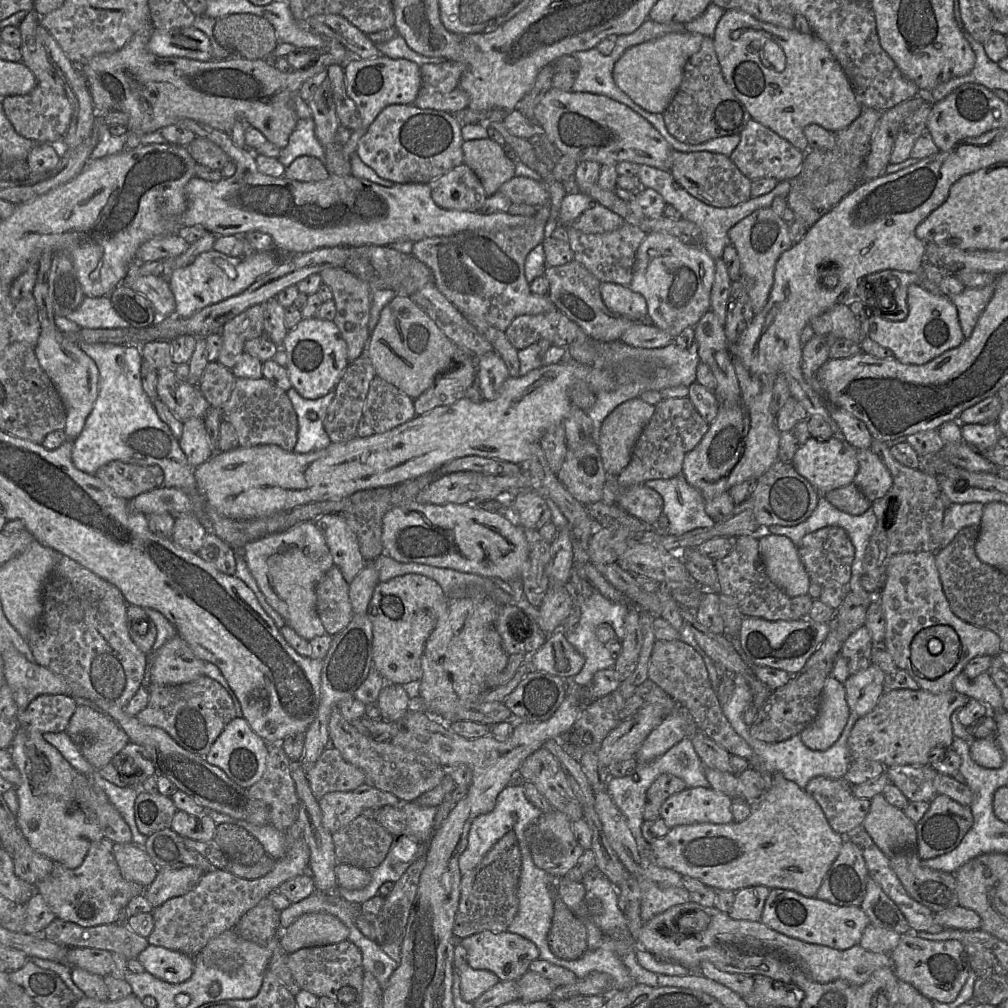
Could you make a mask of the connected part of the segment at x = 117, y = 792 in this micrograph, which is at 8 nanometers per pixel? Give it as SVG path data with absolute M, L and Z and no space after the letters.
M93 769L90 775L85 776L94 786L104 791L110 803L119 811L130 828L132 843L143 848L148 836L140 833L134 814L134 804L139 788L128 786L120 788L105 780L97 769Z

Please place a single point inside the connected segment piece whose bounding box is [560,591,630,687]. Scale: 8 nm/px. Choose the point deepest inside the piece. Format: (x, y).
(595, 610)

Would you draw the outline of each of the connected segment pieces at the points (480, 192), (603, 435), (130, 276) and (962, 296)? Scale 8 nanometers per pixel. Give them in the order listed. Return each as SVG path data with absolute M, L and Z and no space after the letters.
M465 164L428 185L434 203L445 210L477 212L488 198L477 175Z
M634 398L605 418L600 427L598 448L609 478L617 477L628 465L633 446L654 411L654 406Z
M134 262L129 268L121 285L142 294L153 306L158 318L174 315L176 302L168 282L160 276L142 275L139 267L142 263Z
M995 282L982 288L964 288L963 292L948 297L957 309L963 336L967 339L983 310L991 299Z

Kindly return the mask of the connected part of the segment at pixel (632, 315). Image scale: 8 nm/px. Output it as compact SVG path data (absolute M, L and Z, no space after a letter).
M602 282L599 286L601 299L612 313L633 321L647 320L645 298L629 286Z

